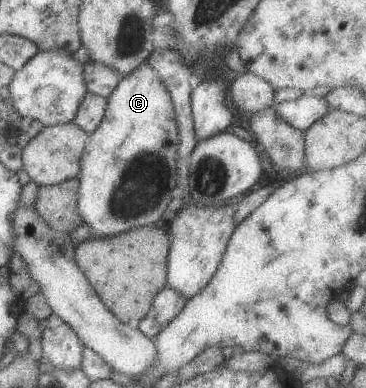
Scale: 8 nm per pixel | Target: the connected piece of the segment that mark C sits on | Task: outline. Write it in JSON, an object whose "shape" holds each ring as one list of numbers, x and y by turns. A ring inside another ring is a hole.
{"shape":[[153,63,144,64,127,76,109,99,106,120,91,135,83,157,81,174,80,209,82,218,90,226,91,237,110,238,137,228,160,225,167,221,171,204,175,201,174,189,179,185,179,153,181,145,177,109,164,77,154,69]]}

